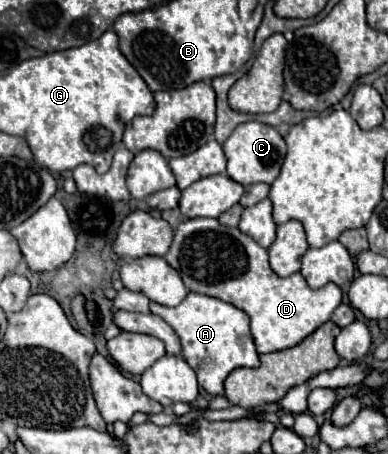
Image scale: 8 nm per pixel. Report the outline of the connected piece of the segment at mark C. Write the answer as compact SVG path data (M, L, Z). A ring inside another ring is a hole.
M248 121L238 125L222 147L228 159L228 169L226 169L228 177L234 179L236 183L242 183L244 187L252 183L274 183L286 157L286 143L282 135L274 127L258 121Z

